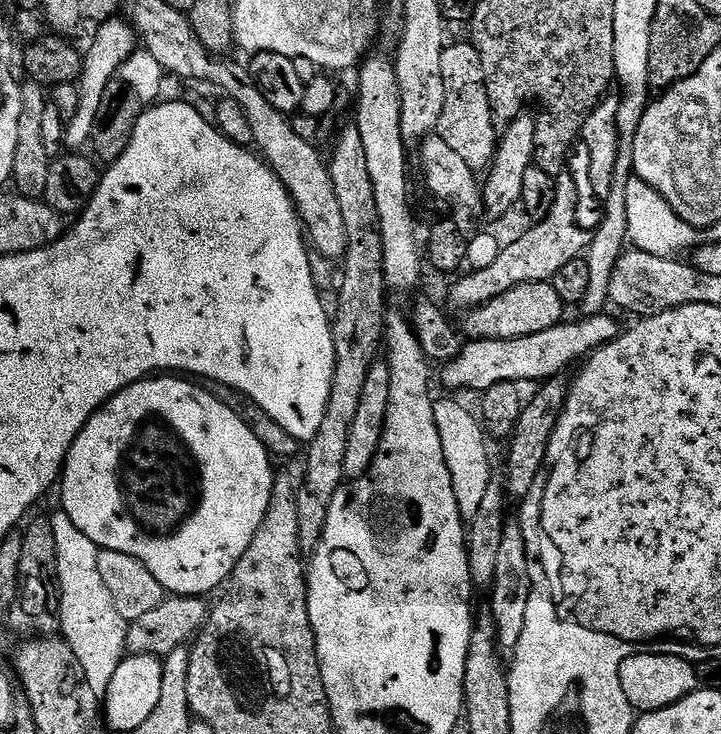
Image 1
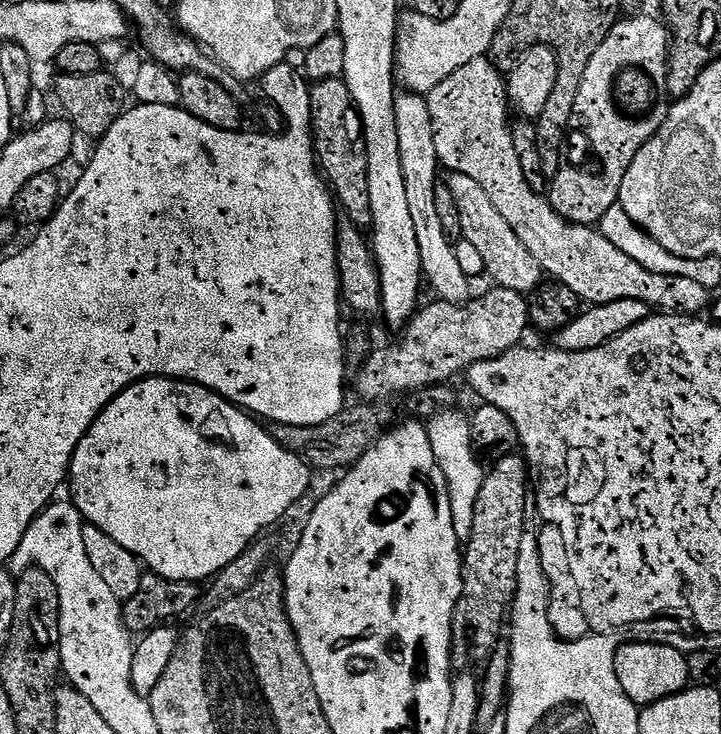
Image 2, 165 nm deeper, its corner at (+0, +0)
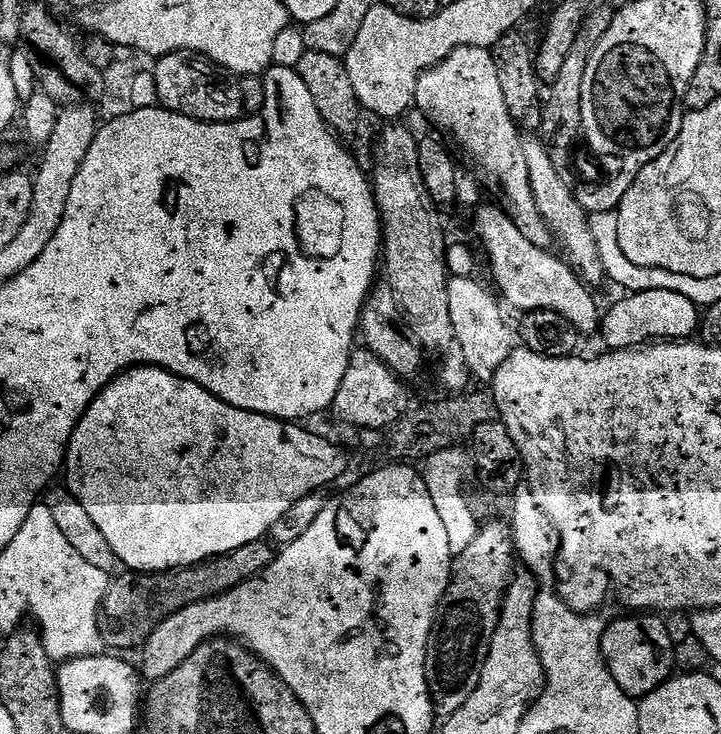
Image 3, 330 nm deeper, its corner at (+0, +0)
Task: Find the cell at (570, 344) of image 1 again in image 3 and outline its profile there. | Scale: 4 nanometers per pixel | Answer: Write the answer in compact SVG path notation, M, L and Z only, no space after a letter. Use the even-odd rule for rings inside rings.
M642 290L631 294L624 294L612 309L605 311L602 316L599 335L604 336L604 348L615 350L618 348L643 348L653 342L684 342L697 335L702 324L701 309L696 307L690 298L683 294L674 294L674 290Z

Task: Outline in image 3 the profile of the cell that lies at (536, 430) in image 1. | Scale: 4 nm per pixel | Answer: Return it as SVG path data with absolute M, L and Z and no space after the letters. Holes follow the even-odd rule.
M507 519L492 520L489 524L480 524L474 542L470 542L470 547L462 550L462 554L455 556L452 561L452 576L448 579L448 589L436 611L436 623L430 630L426 650L426 682L432 695L432 703L441 717L447 718L462 710L462 706L466 706L466 698L474 694L478 678L482 678L482 666L490 654L490 642L494 642L494 630L498 630L504 595L514 575L512 556L514 560L516 555L511 523Z

